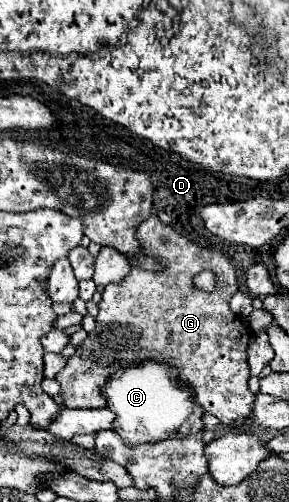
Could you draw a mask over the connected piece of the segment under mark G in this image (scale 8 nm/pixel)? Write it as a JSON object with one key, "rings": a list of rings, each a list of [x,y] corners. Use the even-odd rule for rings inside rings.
{"rings":[[[156,216],[142,222],[138,228],[138,238],[142,242],[142,250],[158,258],[166,270],[164,272],[148,272],[138,266],[138,262],[130,260],[130,276],[126,276],[120,284],[108,284],[102,292],[102,300],[98,302],[98,316],[96,316],[96,330],[88,334],[88,338],[78,346],[76,354],[68,358],[64,370],[56,374],[60,384],[60,396],[66,408],[104,408],[106,400],[100,388],[106,384],[106,378],[122,368],[140,364],[144,360],[158,360],[168,362],[178,368],[180,380],[194,386],[196,402],[204,408],[204,412],[216,416],[226,428],[240,428],[244,430],[244,422],[252,416],[252,404],[256,394],[248,390],[248,358],[246,348],[250,340],[250,328],[244,324],[240,316],[236,316],[228,302],[238,292],[236,272],[230,260],[214,250],[200,248],[198,244],[180,236],[172,226],[162,224]],[[210,270],[216,276],[216,286],[212,292],[204,292],[192,284],[192,278],[202,272]]]}

